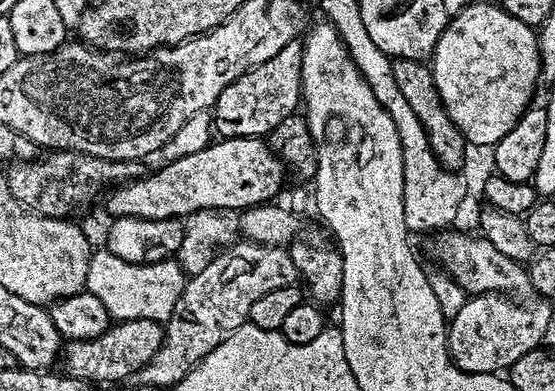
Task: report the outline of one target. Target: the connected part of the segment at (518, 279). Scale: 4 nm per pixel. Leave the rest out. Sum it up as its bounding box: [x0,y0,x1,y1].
[434,232,530,296]

